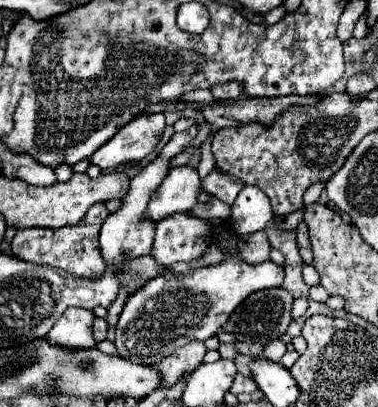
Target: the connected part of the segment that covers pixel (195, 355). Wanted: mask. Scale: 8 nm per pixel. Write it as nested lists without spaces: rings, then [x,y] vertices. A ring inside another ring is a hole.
[[[195,341],[195,343],[187,343],[187,347],[175,349],[173,355],[169,355],[165,361],[151,365],[161,373],[159,389],[169,389],[179,379],[193,373],[201,365],[203,355],[205,355],[205,345],[201,341]]]

